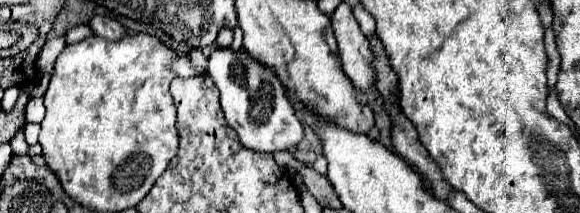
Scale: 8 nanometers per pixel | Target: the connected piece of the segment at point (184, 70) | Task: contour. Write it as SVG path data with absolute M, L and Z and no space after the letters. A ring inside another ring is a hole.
M180 56L180 58L176 58L176 60L172 62L170 70L172 70L176 76L180 76L180 78L190 78L190 76L198 74L198 72L192 68L192 64L190 64L190 60L188 60L186 56Z

